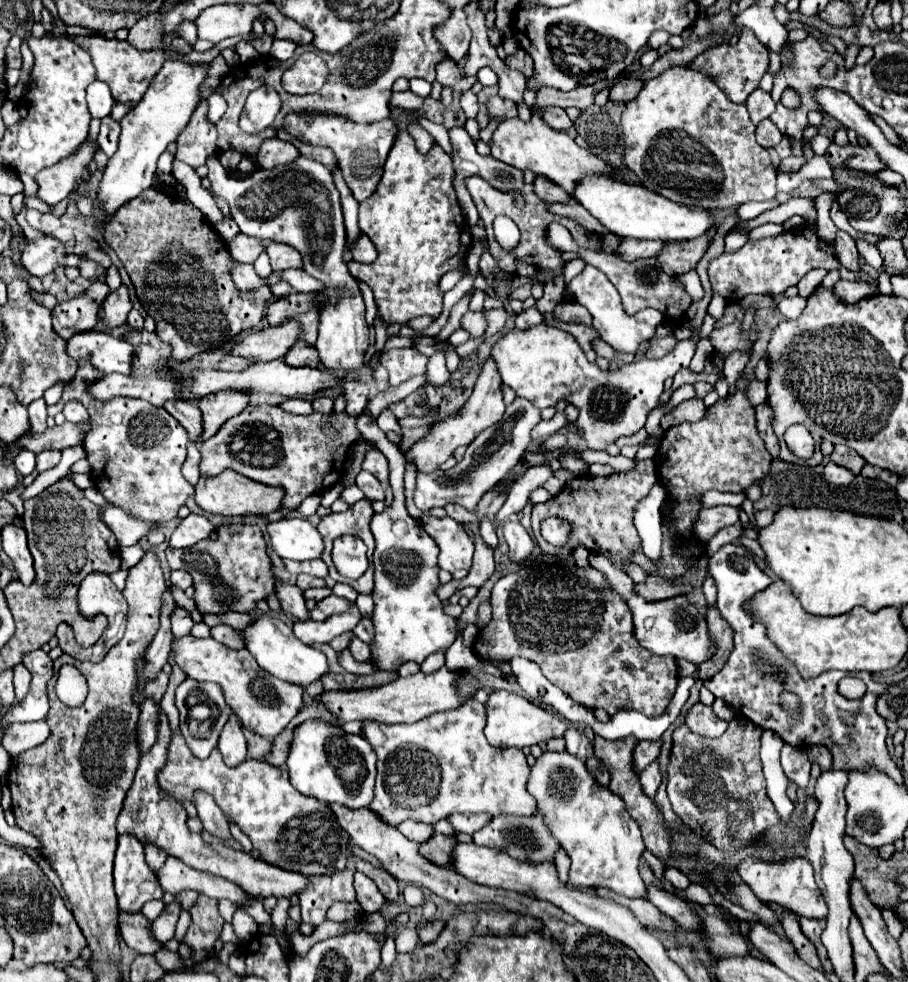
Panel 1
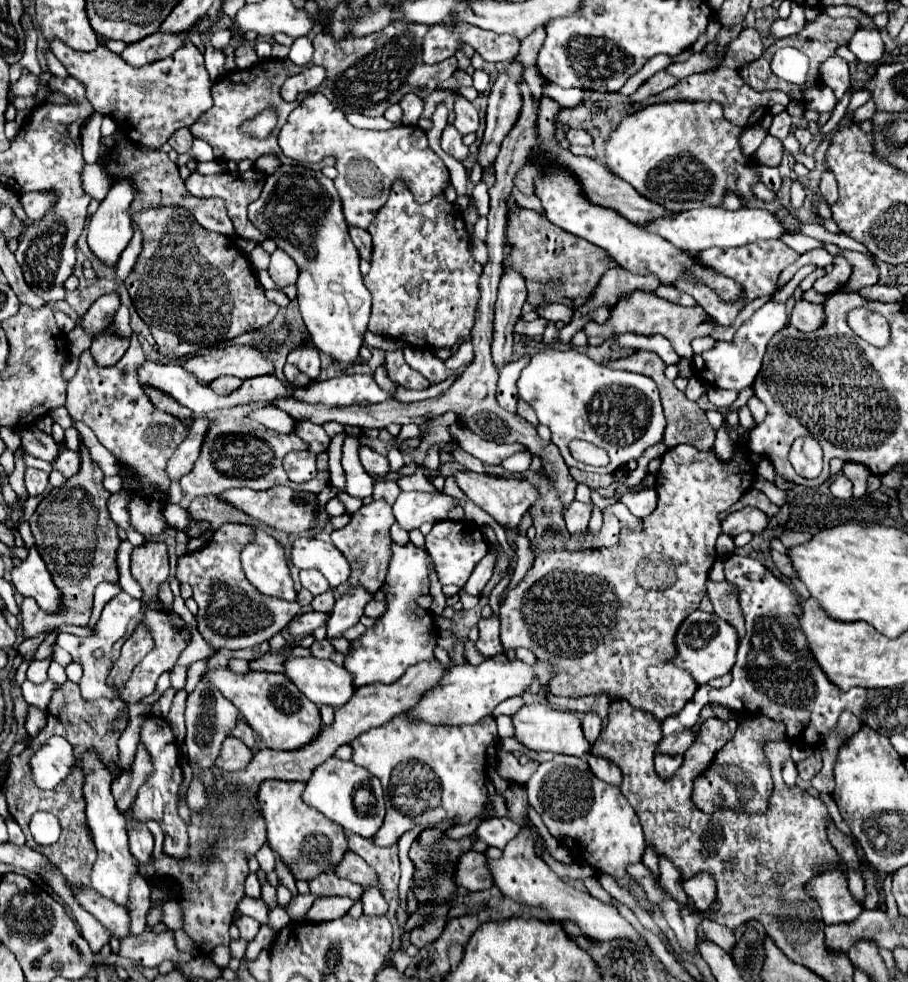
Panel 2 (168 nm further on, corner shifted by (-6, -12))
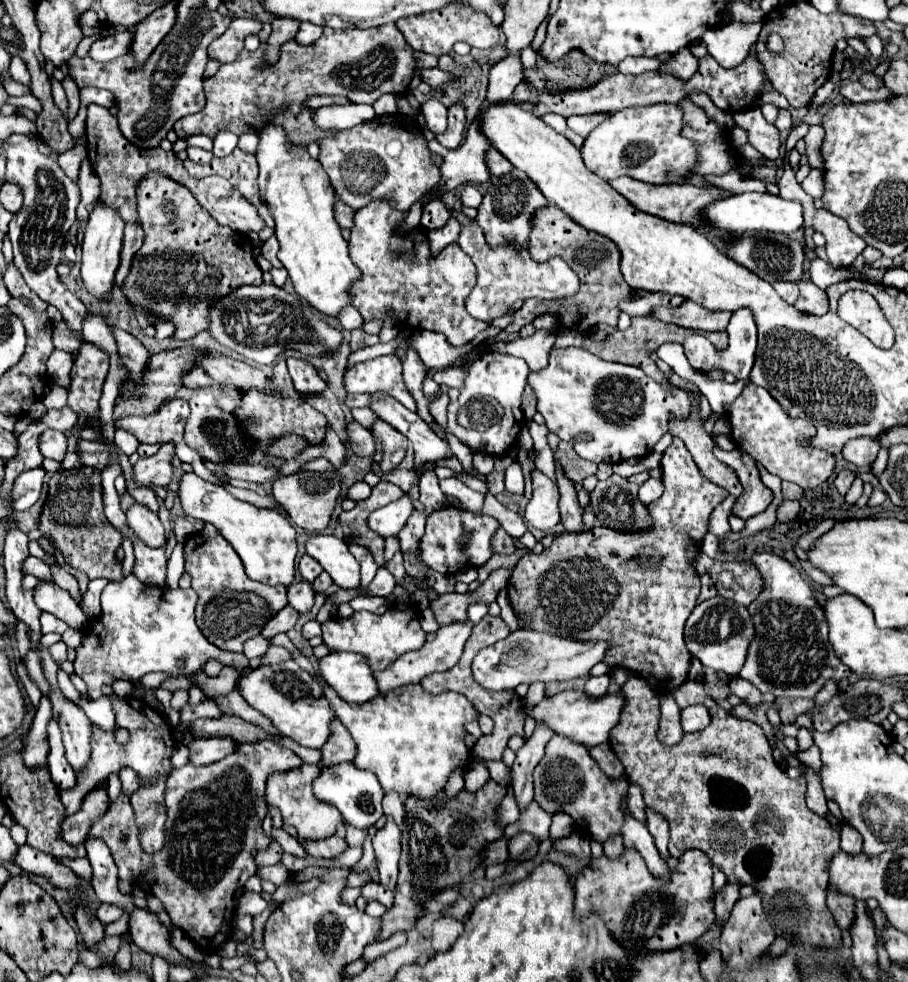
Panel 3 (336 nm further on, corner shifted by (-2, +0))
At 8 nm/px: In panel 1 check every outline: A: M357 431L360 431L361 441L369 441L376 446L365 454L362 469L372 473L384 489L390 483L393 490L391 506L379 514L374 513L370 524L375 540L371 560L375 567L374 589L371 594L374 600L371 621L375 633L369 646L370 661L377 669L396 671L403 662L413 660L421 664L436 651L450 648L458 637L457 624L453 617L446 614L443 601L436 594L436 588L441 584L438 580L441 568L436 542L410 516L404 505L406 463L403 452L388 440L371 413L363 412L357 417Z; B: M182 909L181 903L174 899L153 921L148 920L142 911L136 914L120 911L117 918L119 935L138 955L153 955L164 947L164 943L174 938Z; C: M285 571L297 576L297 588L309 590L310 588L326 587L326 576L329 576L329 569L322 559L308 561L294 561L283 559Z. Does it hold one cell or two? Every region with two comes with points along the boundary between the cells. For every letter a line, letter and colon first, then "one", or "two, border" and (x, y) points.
A: two, border (375, 449), (388, 462), (389, 482)
B: two, border (152, 921), (149, 930), (155, 939), (163, 943)
C: two, border (297, 577), (301, 573), (308, 573), (312, 576), (323, 578)

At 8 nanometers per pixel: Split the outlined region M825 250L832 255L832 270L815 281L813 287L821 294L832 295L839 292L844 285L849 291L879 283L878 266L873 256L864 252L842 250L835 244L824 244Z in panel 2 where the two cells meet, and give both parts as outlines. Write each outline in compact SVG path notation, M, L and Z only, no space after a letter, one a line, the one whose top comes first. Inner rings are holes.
M831 243L824 244L824 247L831 255L844 255L844 258L847 258L850 264L852 264L853 271L850 279L848 279L848 283L845 285L849 291L857 292L859 289L873 286L881 281L878 266L874 263L874 260L872 260L873 256L870 254L846 249L842 250Z
M832 255L833 262L832 270L822 276L818 281L815 281L813 287L821 294L832 295L834 292L839 292L844 285L848 283L848 279L853 271L853 266L850 264L844 255Z

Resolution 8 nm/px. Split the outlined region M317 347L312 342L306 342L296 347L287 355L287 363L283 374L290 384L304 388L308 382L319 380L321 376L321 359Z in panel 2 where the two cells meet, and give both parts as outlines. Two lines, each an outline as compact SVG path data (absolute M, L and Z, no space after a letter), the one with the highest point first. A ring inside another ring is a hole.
M306 342L287 355L287 363L294 365L299 372L310 377L311 382L317 381L322 374L318 353L317 347L312 342Z
M286 363L283 368L283 374L290 384L295 384L296 386L300 386L300 388L304 388L308 382L311 383L310 377L299 372L298 368L295 368L294 365Z

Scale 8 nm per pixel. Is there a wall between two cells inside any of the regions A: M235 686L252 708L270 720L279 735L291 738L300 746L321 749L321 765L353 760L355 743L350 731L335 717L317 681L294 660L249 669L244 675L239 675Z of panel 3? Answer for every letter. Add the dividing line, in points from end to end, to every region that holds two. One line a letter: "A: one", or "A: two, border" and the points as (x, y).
A: two, border (335, 717), (328, 724), (329, 734), (321, 748)

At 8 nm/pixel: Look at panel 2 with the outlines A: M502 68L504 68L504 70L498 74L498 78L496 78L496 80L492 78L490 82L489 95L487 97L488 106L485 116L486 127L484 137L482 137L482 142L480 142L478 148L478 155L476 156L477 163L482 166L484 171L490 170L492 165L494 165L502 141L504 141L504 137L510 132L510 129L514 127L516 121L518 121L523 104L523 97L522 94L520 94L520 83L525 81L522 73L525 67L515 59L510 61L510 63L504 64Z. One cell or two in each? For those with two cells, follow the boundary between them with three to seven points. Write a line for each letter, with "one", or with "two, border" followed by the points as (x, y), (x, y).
A: one

